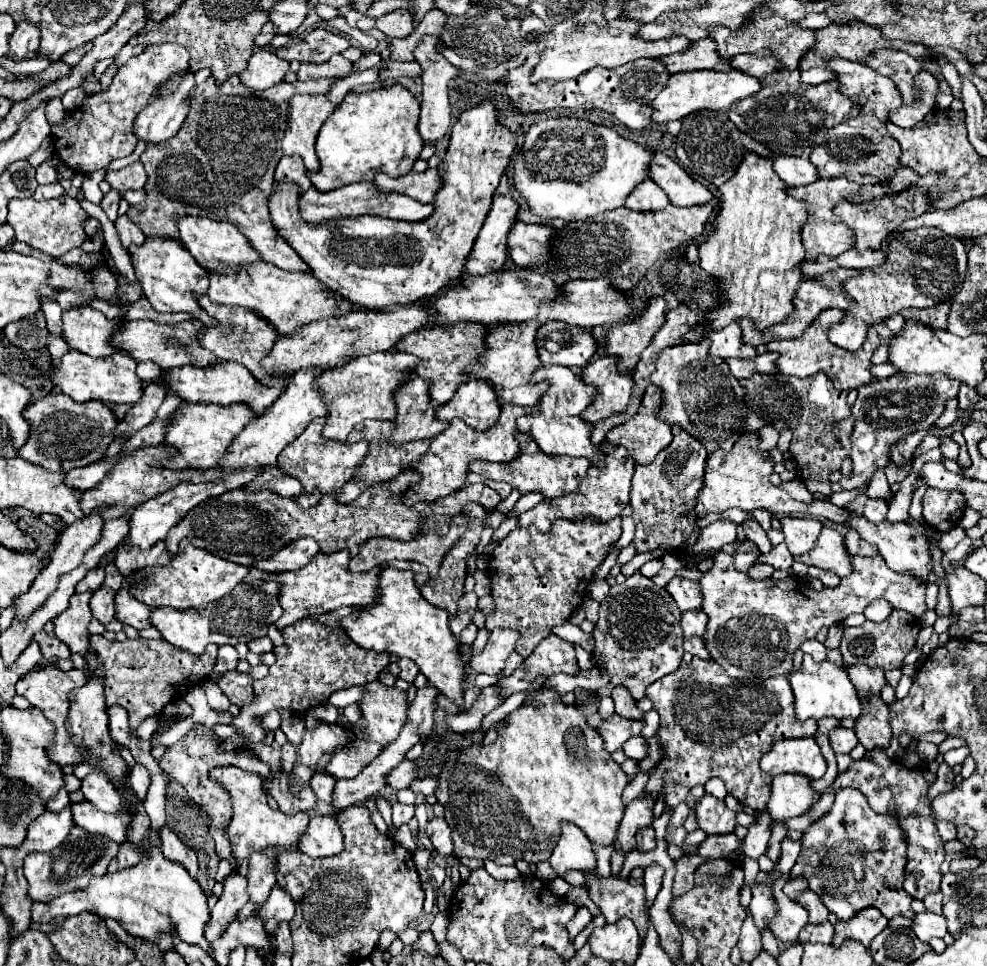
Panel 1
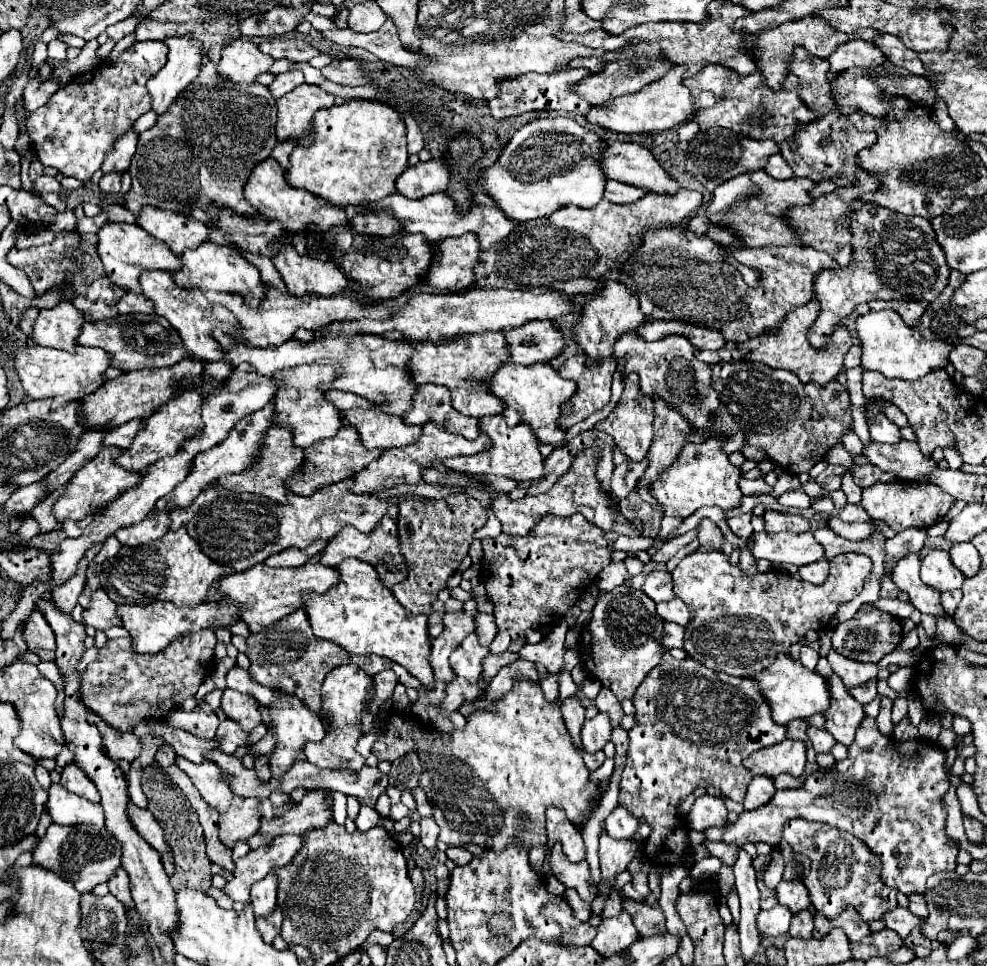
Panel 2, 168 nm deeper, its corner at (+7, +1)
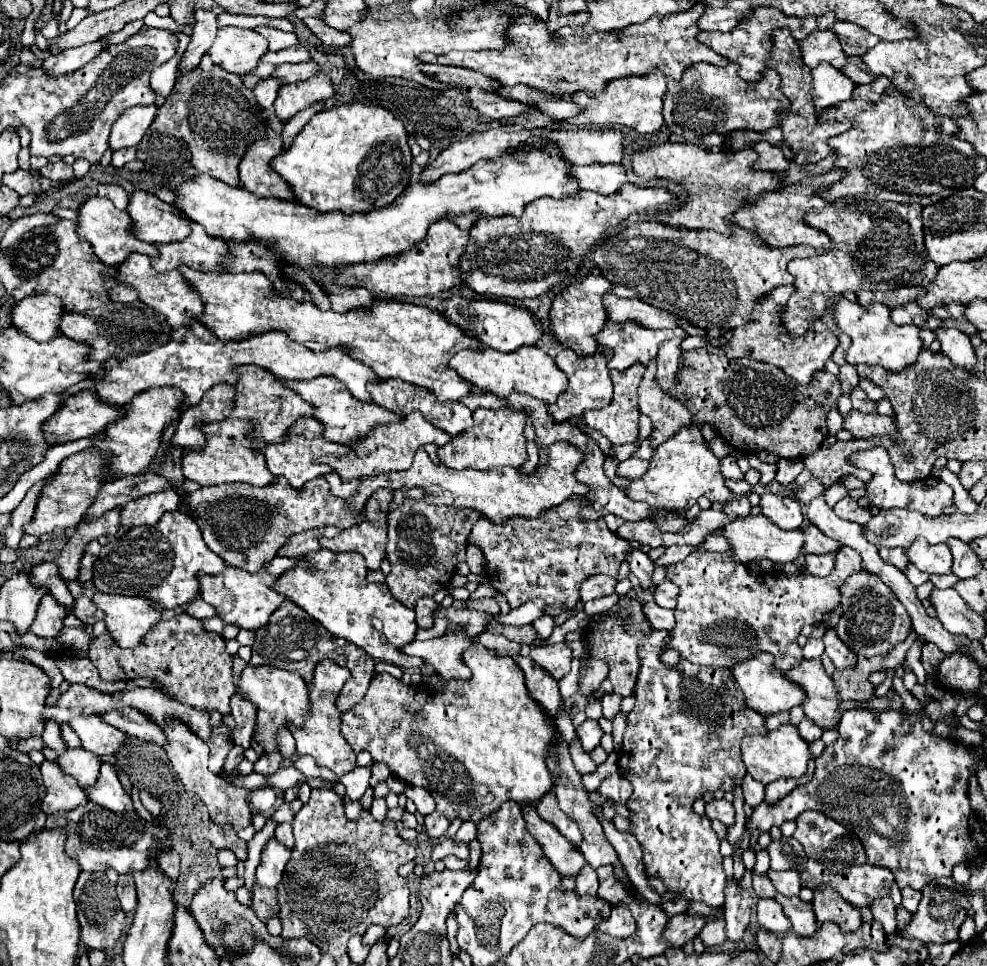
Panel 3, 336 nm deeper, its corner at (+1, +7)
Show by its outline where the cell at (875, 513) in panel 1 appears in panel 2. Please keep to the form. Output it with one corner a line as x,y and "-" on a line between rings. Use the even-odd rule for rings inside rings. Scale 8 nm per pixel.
858,503
858,505
846,505
842,511
838,511
838,517
842,521
870,521
870,517
866,515
864,507

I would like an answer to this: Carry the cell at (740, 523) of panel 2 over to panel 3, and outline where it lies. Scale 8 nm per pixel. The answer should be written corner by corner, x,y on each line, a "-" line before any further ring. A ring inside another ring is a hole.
746,495
742,497
732,497
732,501
728,501
724,505
724,513
730,517
730,519
738,519
738,517
746,517
750,513
750,501

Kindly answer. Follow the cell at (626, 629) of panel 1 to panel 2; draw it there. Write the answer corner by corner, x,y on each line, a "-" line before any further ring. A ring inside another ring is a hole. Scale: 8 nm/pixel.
620,585
610,593
606,593
602,599
598,599
598,603
594,605
588,633
580,635
578,653
582,655
588,673
592,673
604,687
608,687
620,701
624,701
624,699
632,699
634,691
648,675
648,671
660,663
660,655
664,649
660,635
662,635
662,619
656,613
656,603
646,595
642,595
640,589
626,589
624,585

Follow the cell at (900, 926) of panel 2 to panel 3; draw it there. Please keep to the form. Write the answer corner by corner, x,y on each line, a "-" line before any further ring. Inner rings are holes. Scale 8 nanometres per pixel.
890,897
874,899
870,909
874,913
874,919
878,923
882,923
886,933
894,933
896,931
896,905
894,905
894,901

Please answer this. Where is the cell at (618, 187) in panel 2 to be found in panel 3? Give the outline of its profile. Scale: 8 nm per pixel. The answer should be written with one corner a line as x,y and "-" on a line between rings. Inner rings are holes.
588,165
572,167
572,175
578,179
582,189
596,191
602,195
612,195
622,189
626,179
626,169
622,165

